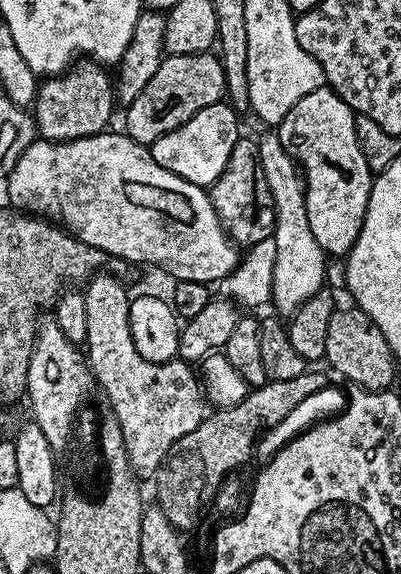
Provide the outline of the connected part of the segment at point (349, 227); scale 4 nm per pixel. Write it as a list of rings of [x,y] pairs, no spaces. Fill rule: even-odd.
[[[321,88],[302,96],[278,127],[286,152],[295,158],[304,180],[306,217],[310,219],[310,232],[324,249],[325,255],[347,255],[358,240],[366,210],[370,204],[374,172],[358,148],[356,114],[331,88]]]

